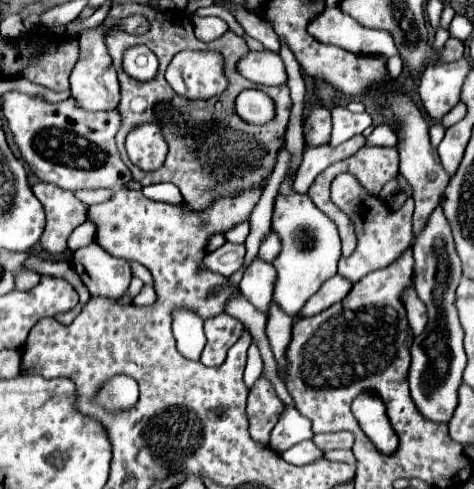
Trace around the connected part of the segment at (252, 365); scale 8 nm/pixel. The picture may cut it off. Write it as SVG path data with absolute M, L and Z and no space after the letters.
M253 341L253 345L249 347L249 359L247 359L247 367L245 367L247 387L253 387L253 383L259 379L261 371L263 371L263 361L261 361L261 355L259 355L259 347Z

